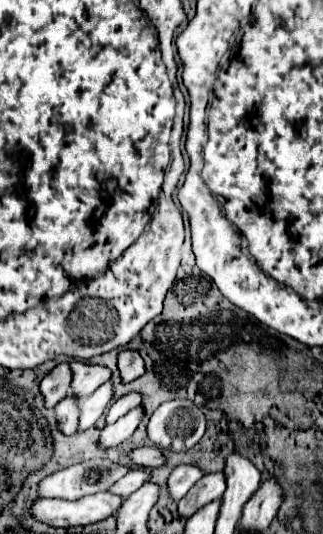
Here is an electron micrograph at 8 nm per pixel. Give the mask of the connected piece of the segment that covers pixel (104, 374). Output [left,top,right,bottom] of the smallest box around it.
[70,361,110,399]

